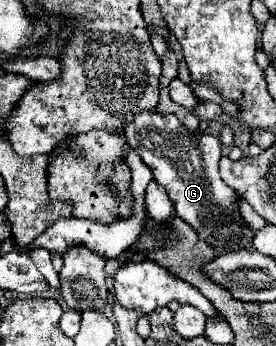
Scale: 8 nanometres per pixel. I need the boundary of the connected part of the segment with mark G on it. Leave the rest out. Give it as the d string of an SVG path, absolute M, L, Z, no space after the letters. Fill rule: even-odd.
M140 112L126 124L124 132L130 148L134 148L152 170L154 180L166 188L176 214L212 248L230 250L230 240L242 232L246 220L240 216L240 194L236 194L218 172L220 142L210 134L190 132L176 116L164 116L160 112Z

